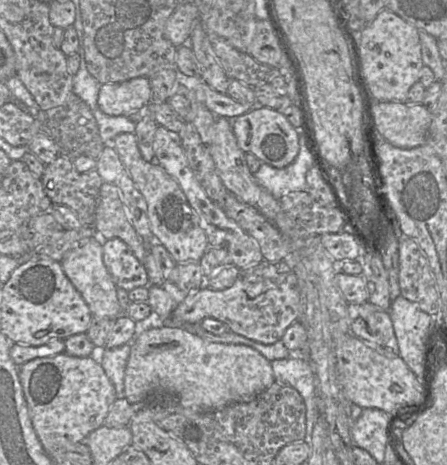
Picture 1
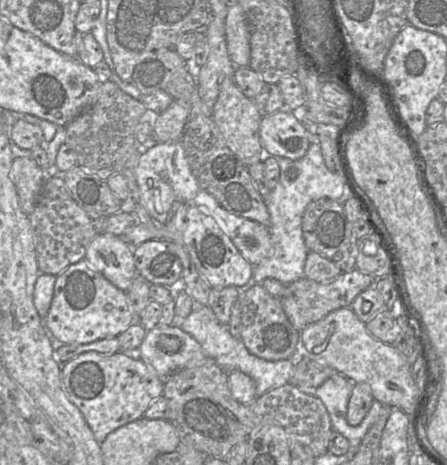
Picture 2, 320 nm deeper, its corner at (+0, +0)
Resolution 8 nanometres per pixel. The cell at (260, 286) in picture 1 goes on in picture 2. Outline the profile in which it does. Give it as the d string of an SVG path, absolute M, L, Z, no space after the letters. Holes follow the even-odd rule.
M358 269L342 272L330 282L315 282L306 278L299 279L287 285L286 295L280 298L283 310L291 324L299 331L315 323L333 310L350 307L358 294L371 287L375 277Z

